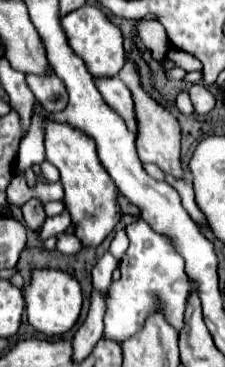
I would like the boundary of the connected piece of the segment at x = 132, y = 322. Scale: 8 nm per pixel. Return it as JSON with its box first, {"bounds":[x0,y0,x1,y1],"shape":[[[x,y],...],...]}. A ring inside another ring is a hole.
{"bounds":[104,219,192,345],"shape":[[[136,219],[134,223],[126,225],[126,235],[130,239],[130,247],[120,261],[122,277],[114,281],[108,289],[108,305],[104,315],[104,339],[122,345],[126,339],[136,335],[142,327],[146,317],[152,311],[162,311],[166,321],[180,333],[184,327],[184,311],[188,297],[192,293],[192,283],[184,273],[184,259],[172,251],[172,245],[164,235],[156,235],[144,219]]]}

